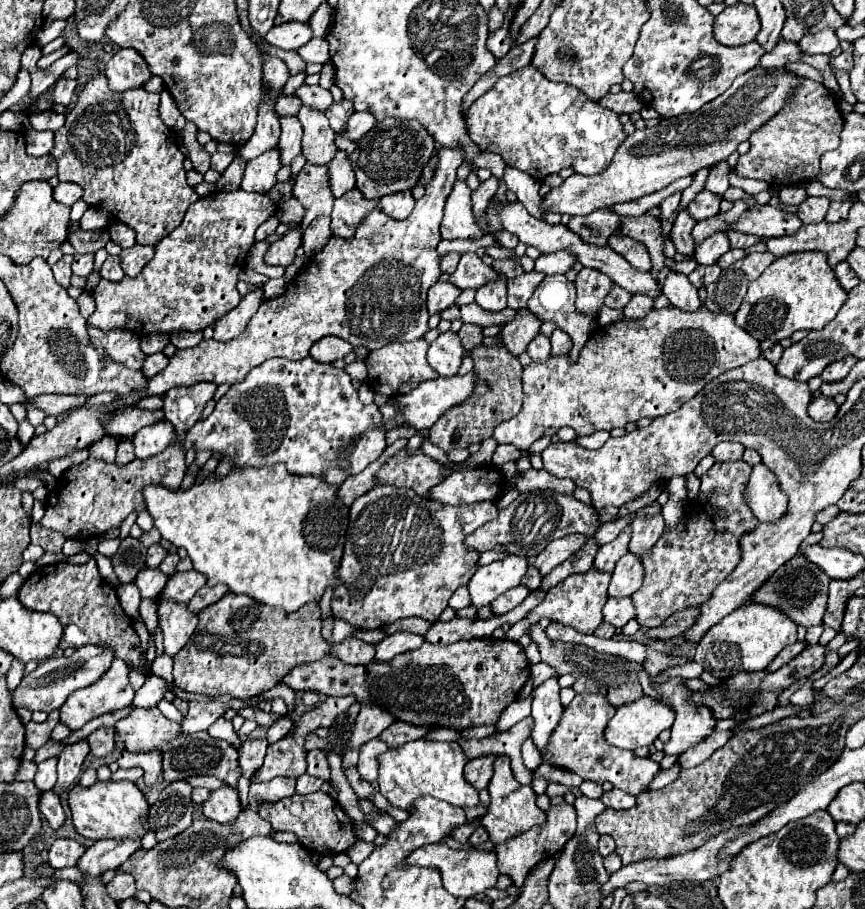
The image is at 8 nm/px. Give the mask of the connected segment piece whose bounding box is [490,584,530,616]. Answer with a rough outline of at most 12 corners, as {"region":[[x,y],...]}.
{"region":[[524,584],[504,592],[490,606],[494,614],[506,614],[530,594]]}

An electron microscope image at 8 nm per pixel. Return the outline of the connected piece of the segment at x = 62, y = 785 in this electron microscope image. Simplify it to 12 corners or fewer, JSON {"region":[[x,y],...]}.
{"region":[[80,740],[58,756],[54,794],[74,784],[86,756],[88,742]]}

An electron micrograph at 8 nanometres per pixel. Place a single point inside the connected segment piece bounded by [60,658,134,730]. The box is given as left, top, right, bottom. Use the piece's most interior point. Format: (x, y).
(113, 691)

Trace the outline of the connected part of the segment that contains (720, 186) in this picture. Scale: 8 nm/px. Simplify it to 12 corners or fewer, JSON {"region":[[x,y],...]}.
{"region":[[718,162],[708,176],[706,190],[724,196],[728,164]]}

